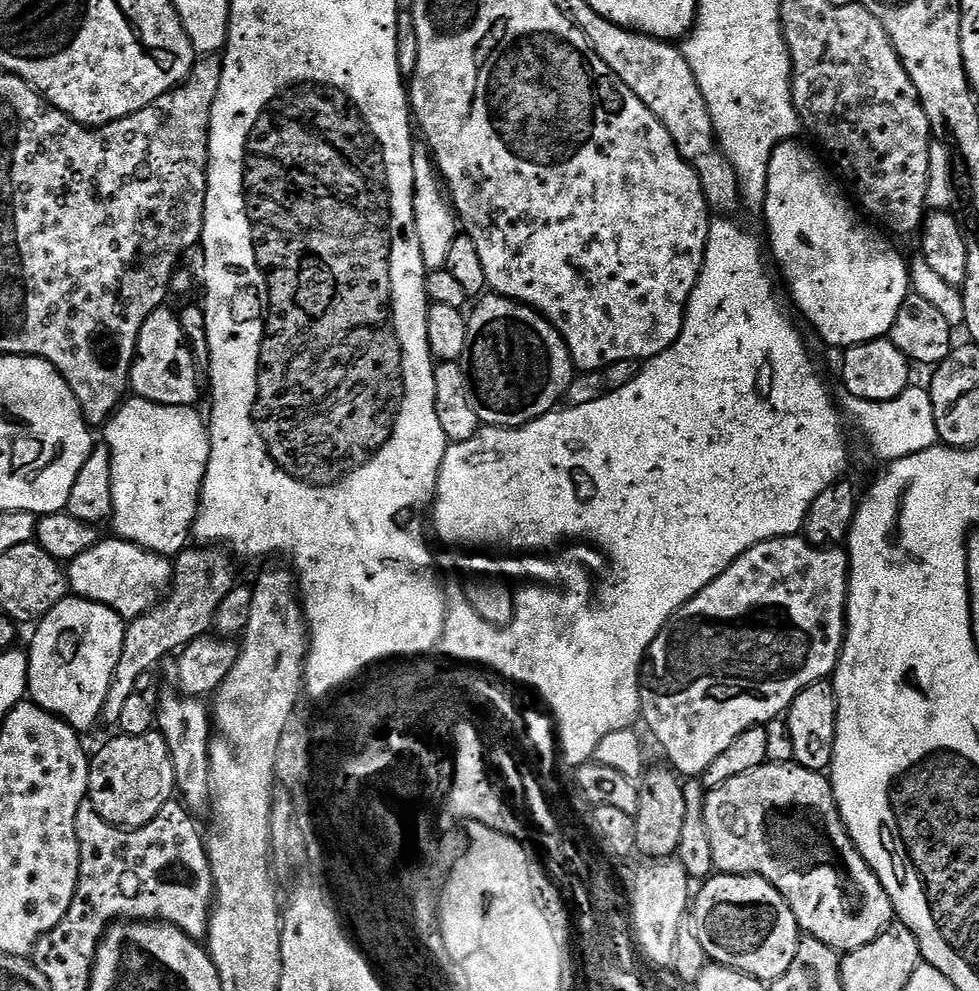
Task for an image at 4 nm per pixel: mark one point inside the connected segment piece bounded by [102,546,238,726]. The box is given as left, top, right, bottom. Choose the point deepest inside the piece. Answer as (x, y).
(202, 576)

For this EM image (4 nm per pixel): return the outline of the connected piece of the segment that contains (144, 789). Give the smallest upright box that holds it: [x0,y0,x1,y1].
[88,731,176,828]

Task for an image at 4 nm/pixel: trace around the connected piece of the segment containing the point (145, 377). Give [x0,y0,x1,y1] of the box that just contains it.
[131,306,200,408]

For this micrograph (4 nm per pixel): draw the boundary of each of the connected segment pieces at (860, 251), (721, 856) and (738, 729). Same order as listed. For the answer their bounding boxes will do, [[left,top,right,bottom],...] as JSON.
[[762,139,910,350],[704,764,894,954],[640,535,848,778]]

